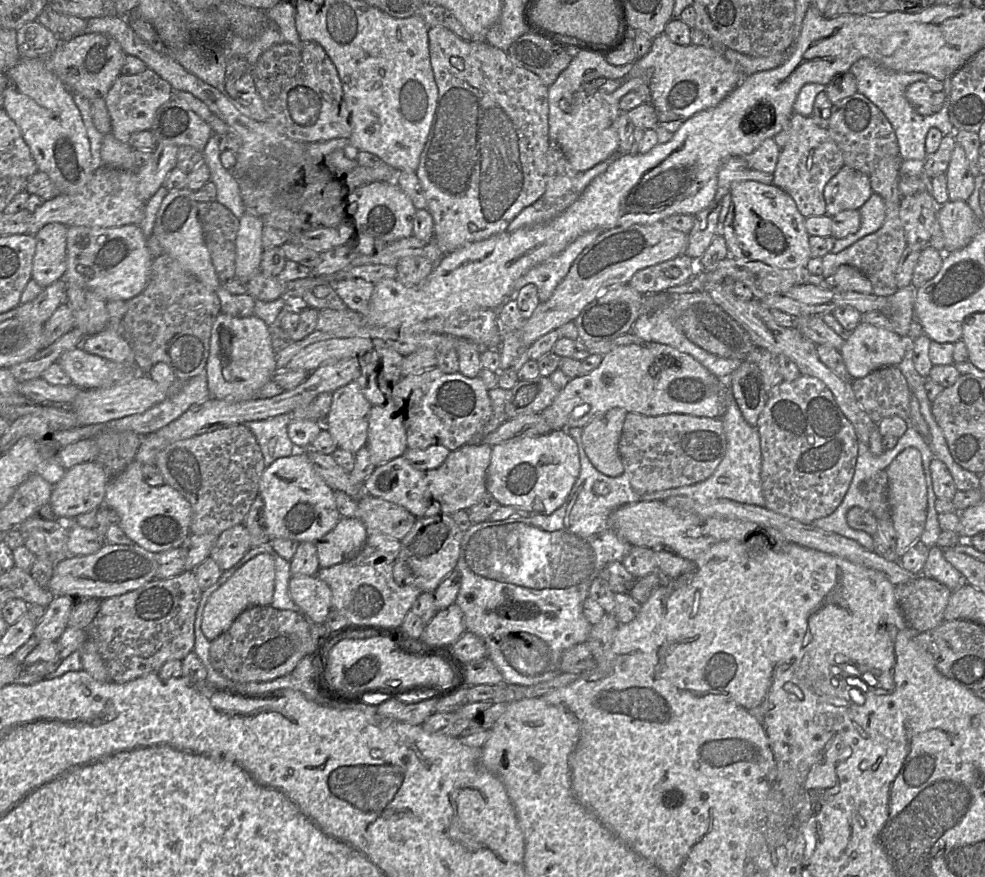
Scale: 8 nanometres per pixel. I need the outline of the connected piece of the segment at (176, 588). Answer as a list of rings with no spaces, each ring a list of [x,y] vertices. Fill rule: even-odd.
[[[193,571],[154,579],[125,594],[101,600],[100,609],[88,627],[111,681],[125,683],[158,673],[169,660],[183,660],[193,650],[194,622],[203,590]]]

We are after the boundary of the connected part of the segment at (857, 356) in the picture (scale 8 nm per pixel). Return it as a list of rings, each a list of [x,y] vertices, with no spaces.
[[[860,321],[845,340],[840,353],[850,376],[856,380],[879,368],[897,366],[907,350],[905,337]]]

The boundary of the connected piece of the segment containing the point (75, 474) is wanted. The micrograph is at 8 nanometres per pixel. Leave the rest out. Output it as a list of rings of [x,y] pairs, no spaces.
[[[96,462],[80,463],[67,469],[63,478],[52,486],[49,501],[57,520],[73,520],[103,506],[110,480]]]

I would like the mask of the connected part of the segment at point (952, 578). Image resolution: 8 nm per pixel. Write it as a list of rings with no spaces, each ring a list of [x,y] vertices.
[[[938,546],[930,548],[921,577],[935,579],[952,592],[965,584],[964,576],[945,559],[943,549]]]

